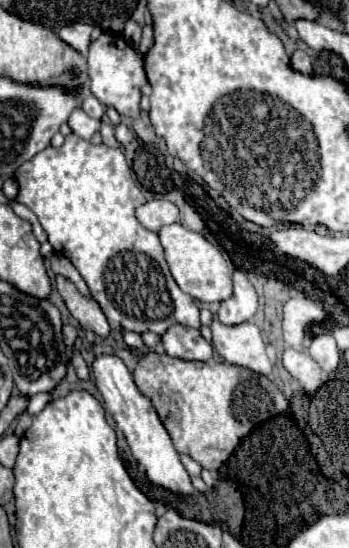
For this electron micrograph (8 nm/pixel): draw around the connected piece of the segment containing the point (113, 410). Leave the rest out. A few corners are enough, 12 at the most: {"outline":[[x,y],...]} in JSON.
{"outline":[[115,355],[93,363],[97,389],[153,485],[195,487],[159,421]]}

